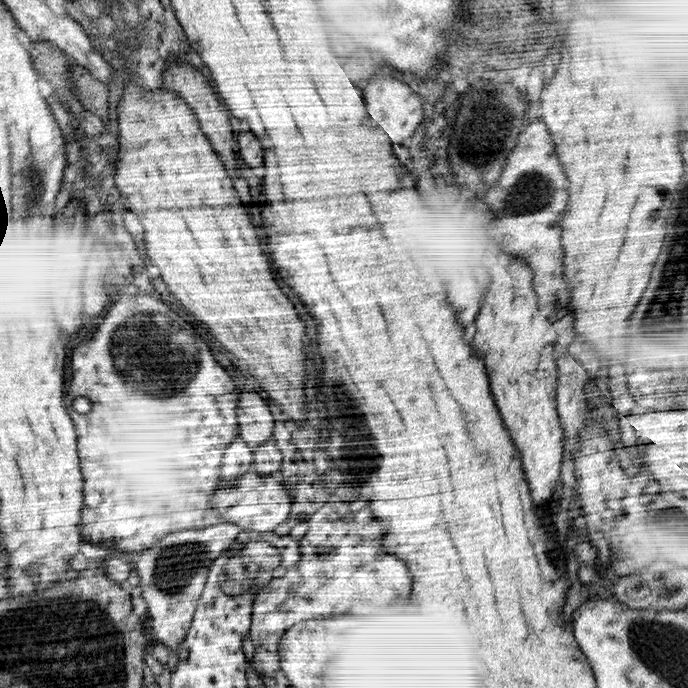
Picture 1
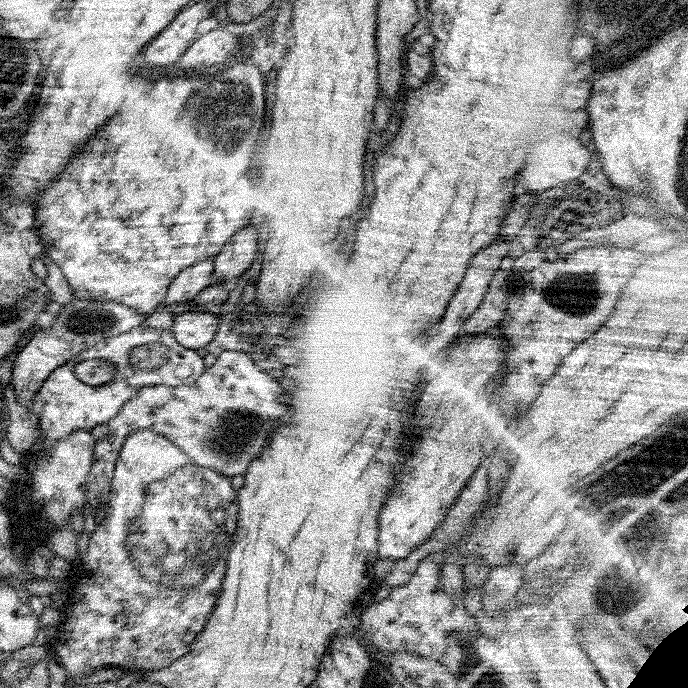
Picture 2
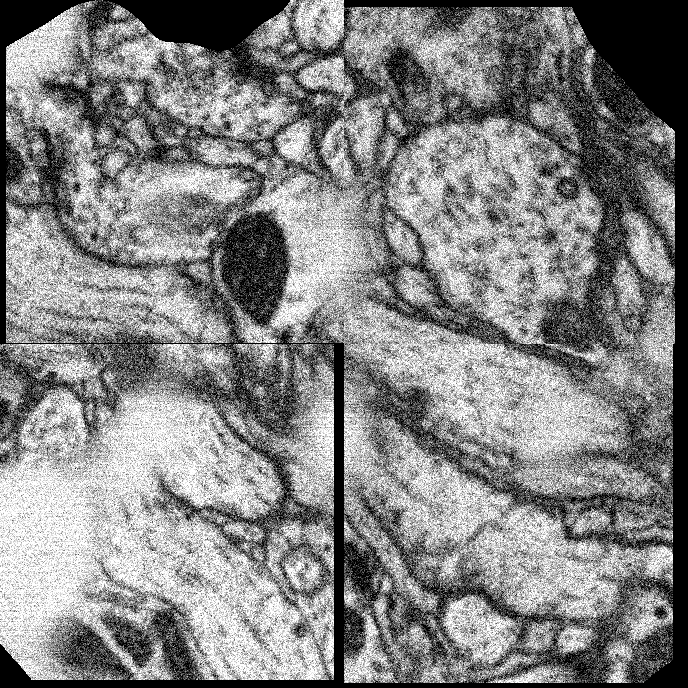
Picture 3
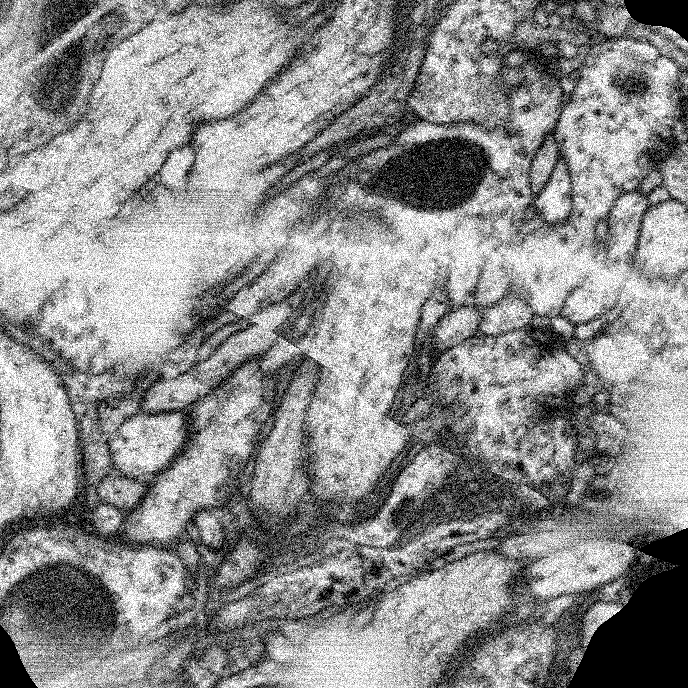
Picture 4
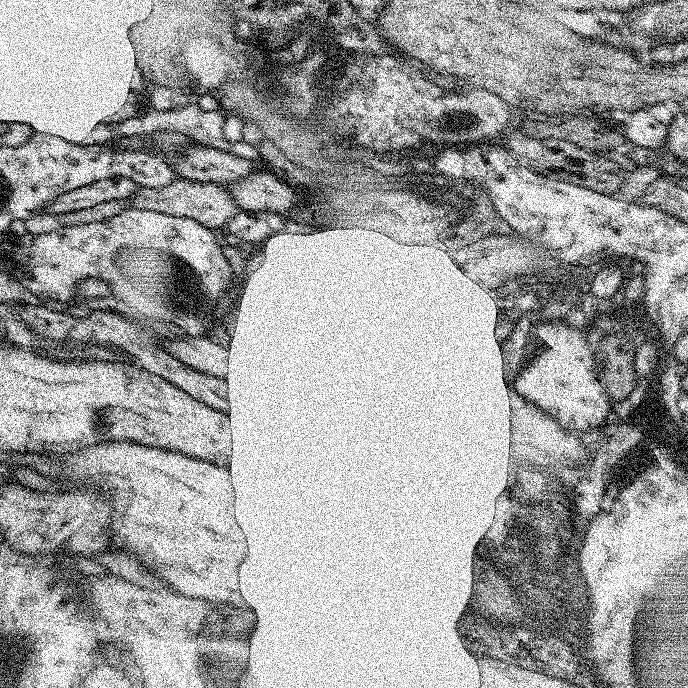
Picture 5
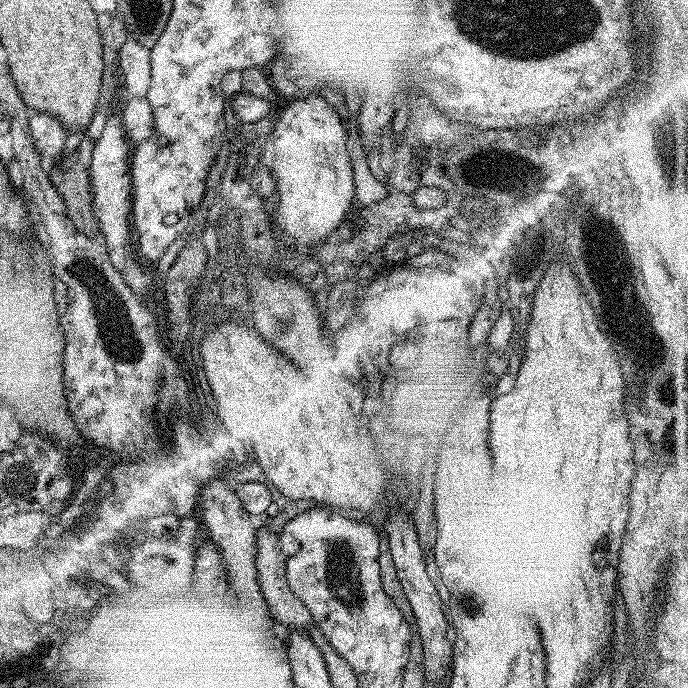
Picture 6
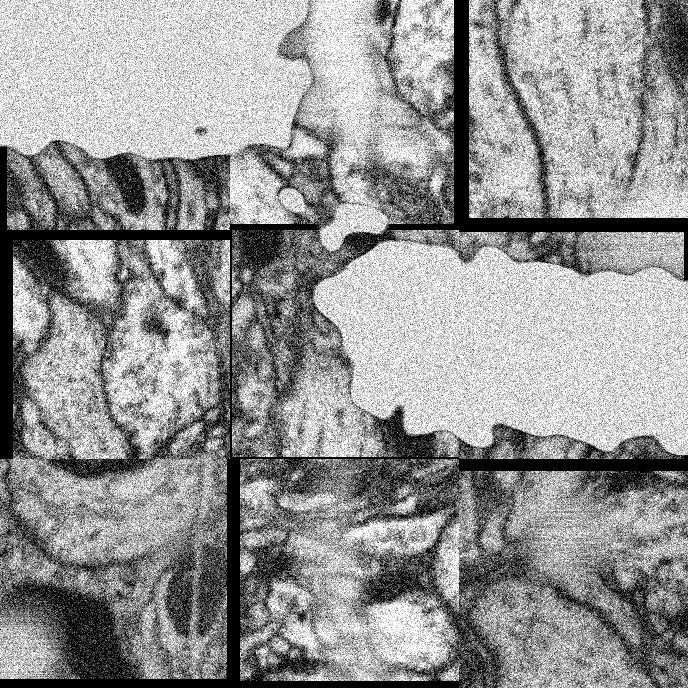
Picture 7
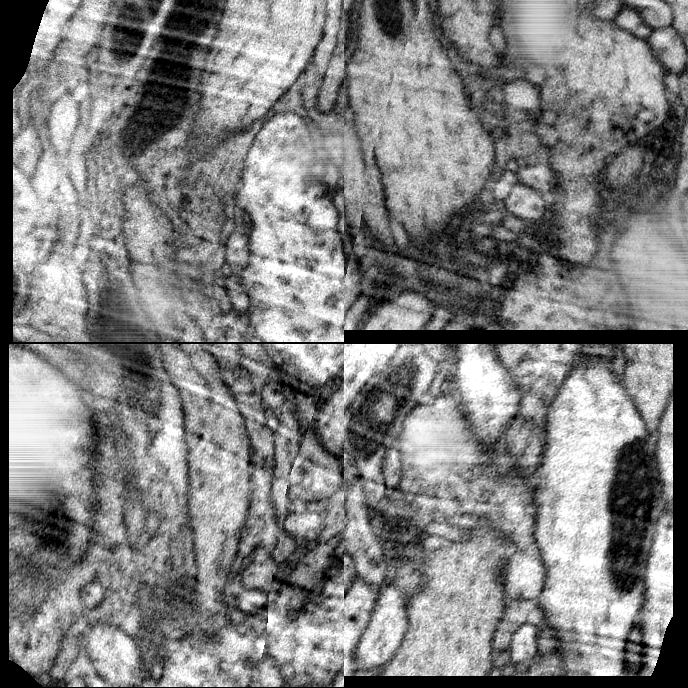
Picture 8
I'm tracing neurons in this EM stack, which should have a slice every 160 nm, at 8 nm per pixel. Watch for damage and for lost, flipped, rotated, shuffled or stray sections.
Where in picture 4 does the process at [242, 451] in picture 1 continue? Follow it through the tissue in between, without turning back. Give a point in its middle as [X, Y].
[513, 311]

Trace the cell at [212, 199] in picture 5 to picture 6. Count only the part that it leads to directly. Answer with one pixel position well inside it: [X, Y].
[284, 606]

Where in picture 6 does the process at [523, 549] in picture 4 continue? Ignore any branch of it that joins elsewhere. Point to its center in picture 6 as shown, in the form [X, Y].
[3, 432]

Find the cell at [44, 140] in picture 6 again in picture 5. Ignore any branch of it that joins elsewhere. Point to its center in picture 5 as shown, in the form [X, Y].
[645, 132]

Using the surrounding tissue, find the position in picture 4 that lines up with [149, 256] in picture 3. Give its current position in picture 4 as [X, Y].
[434, 67]

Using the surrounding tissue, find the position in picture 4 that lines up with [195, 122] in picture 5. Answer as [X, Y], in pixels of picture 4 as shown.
[584, 302]

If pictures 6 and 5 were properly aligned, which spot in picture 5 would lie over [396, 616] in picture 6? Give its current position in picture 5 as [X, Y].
[73, 289]

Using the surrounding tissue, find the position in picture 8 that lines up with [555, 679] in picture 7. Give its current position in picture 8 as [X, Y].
[436, 175]

